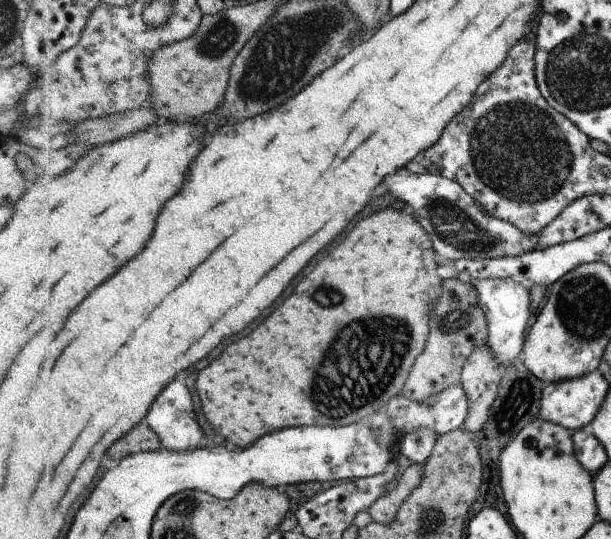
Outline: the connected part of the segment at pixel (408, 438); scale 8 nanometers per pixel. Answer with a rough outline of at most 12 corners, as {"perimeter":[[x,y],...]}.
{"perimeter":[[429,427],[407,432],[398,441],[400,454],[425,464],[438,435]]}

